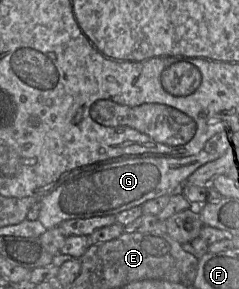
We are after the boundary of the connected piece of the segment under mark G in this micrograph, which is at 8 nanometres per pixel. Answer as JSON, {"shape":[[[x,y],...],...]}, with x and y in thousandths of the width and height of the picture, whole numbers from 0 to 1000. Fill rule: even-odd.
{"shape":[[[669,536],[536,540],[339,578],[301,592],[268,630],[159,692],[159,765],[209,792],[293,758],[490,744],[590,713],[619,692],[732,668],[833,578],[925,536],[699,543]]]}

